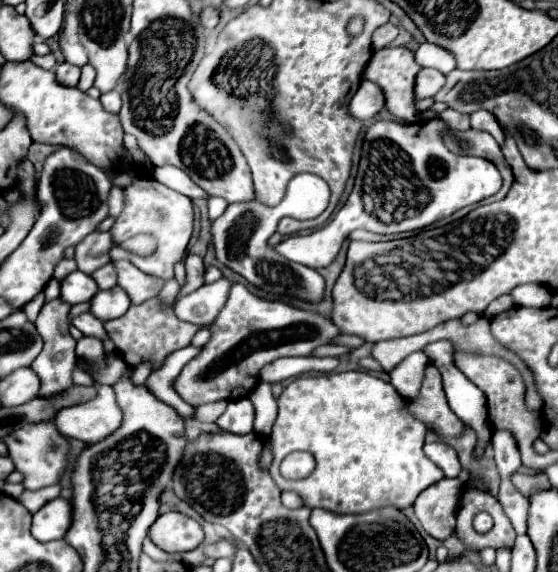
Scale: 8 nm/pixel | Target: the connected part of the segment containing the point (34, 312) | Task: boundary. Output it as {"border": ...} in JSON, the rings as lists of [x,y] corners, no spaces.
{"border":[[[44,292],[36,294],[36,298],[32,298],[32,300],[24,306],[24,312],[26,312],[26,316],[28,316],[28,320],[30,320],[30,322],[34,322],[34,320],[36,320],[36,316],[38,316],[38,312],[40,312],[42,304],[44,304]]]}

